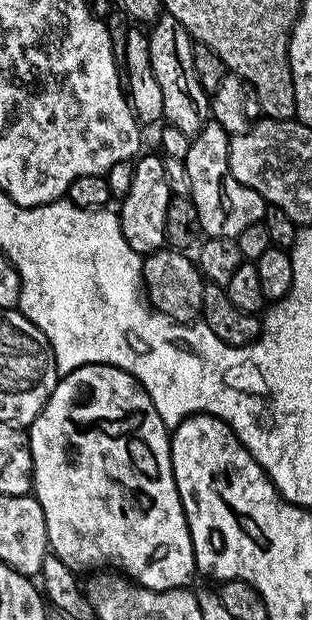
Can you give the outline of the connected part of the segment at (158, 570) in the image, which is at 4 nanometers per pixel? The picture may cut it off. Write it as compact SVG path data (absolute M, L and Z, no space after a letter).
M84 365L75 371L64 374L51 391L45 408L32 425L27 429L29 446L33 456L33 487L32 496L37 498L39 507L43 507L43 519L47 519L47 539L52 556L58 557L68 569L82 571L101 571L112 567L124 576L134 580L144 589L167 591L183 589L195 577L195 555L189 534L189 524L181 506L181 496L173 478L173 464L169 450L170 430L165 428L163 419L159 419L159 411L155 411L155 403L147 395L147 391L127 371L114 365Z

